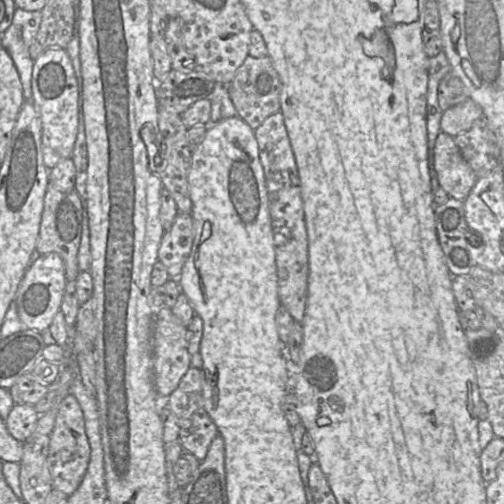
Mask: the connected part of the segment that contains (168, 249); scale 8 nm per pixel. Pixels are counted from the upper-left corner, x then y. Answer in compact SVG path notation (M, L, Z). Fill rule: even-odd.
M178 213L160 242L158 261L167 269L171 279L178 279L191 252L194 225L190 214Z

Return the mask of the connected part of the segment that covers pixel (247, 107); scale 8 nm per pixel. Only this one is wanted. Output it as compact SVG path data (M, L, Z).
M248 55L227 85L227 89L237 116L253 130L257 129L267 117L280 111L281 81L269 56L251 57Z

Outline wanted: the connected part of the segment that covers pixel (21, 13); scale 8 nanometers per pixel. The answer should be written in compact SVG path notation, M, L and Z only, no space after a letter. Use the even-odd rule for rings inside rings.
M17 8L13 21L2 35L1 46L10 54L20 75L24 102L32 101L32 72L34 59L29 53L42 19L41 10L27 11Z

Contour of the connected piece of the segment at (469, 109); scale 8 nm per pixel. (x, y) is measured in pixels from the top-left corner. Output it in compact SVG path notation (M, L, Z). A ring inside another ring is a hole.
M472 99L459 103L445 111L441 118L442 132L452 137L469 130L478 120L483 118L481 107Z

